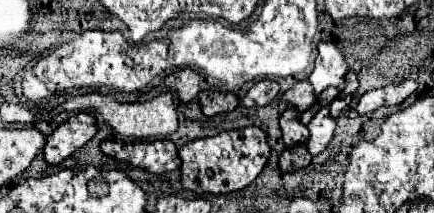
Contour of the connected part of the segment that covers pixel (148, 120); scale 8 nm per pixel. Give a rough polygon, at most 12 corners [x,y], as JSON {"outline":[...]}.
{"outline":[[169,93],[143,103],[89,95],[119,137],[161,137],[177,129]]}

